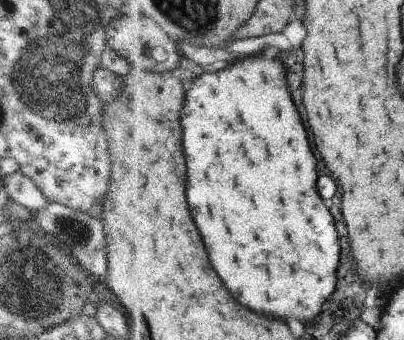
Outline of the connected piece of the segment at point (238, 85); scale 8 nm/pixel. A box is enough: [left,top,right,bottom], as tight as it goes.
[184,54,342,324]

